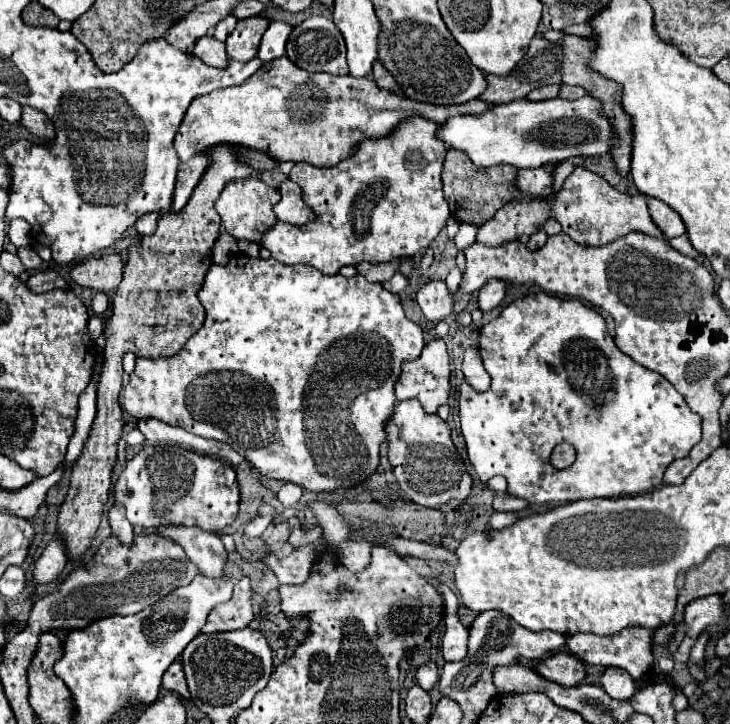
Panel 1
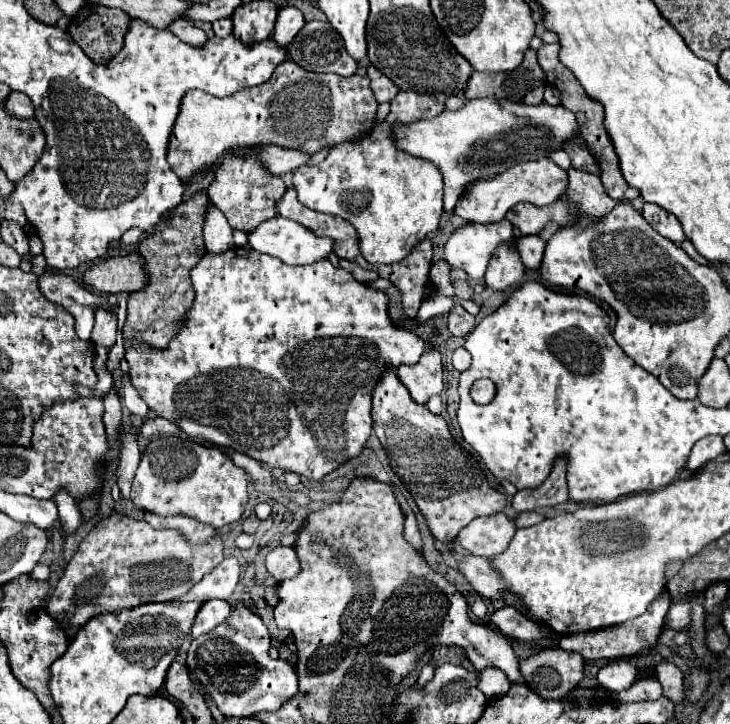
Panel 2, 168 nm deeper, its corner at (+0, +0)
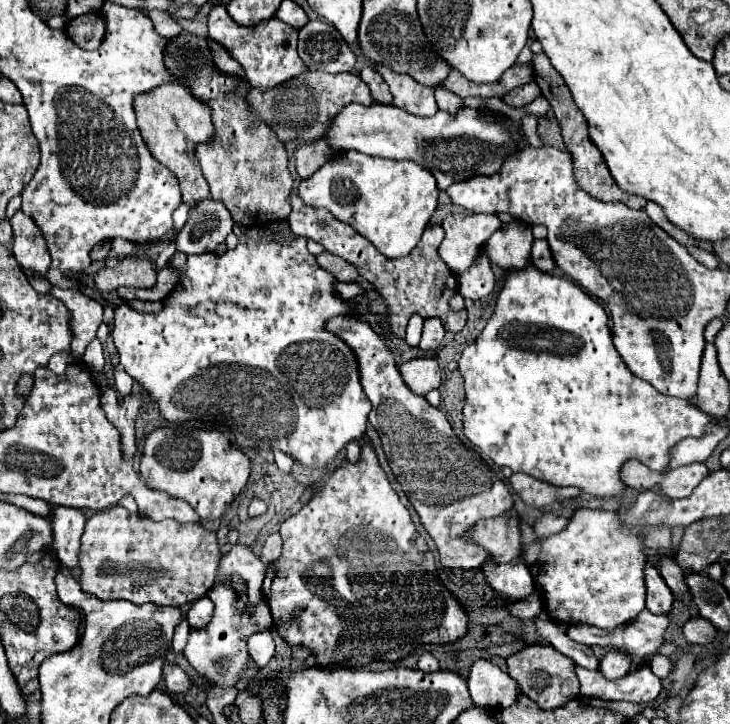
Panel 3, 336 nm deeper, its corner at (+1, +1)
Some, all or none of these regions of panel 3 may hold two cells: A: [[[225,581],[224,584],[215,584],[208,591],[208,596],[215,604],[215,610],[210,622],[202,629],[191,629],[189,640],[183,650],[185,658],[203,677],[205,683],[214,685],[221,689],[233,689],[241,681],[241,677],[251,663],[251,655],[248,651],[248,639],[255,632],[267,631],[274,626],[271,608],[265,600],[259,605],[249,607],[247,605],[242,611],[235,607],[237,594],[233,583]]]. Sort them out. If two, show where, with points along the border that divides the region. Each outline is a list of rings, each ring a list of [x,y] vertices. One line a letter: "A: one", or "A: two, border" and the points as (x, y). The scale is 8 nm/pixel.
A: one

